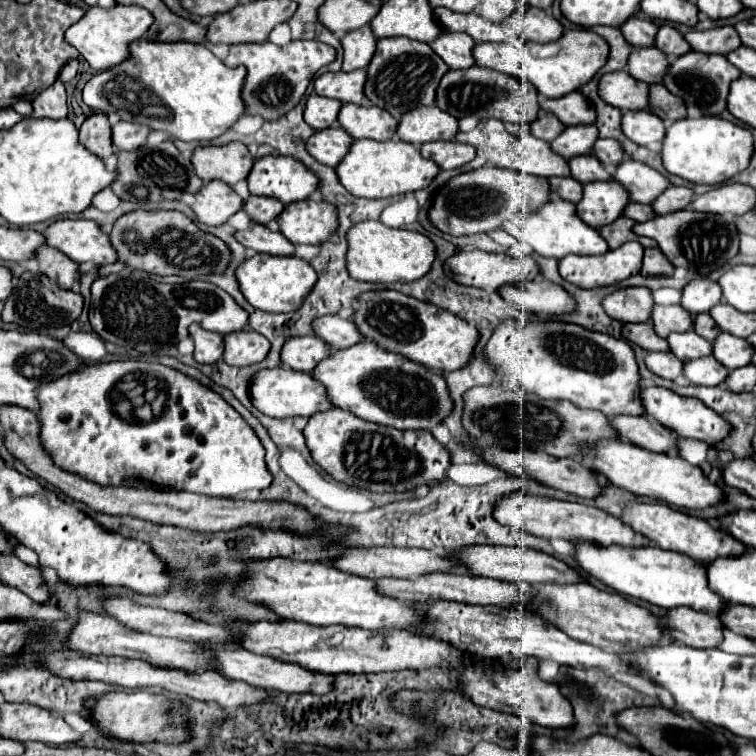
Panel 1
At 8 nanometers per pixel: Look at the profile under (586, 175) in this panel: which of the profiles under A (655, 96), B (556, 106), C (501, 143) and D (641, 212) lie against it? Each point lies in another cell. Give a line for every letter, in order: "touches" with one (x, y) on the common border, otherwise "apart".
A: apart
B: apart
C: touches (568, 167)
D: apart

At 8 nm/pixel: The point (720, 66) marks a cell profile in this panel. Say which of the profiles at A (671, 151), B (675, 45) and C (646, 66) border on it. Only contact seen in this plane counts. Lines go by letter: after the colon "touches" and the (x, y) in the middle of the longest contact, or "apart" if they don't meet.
A: touches (711, 114)
B: touches (680, 55)
C: touches (666, 70)

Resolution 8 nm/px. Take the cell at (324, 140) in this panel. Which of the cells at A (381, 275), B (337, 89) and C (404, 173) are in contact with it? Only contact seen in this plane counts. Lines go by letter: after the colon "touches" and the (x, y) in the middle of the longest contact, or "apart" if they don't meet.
A: apart
B: apart
C: touches (345, 154)

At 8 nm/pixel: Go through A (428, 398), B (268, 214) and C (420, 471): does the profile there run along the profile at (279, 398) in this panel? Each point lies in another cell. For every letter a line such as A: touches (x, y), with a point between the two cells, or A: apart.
A: touches (324, 388)
B: apart
C: touches (319, 411)

